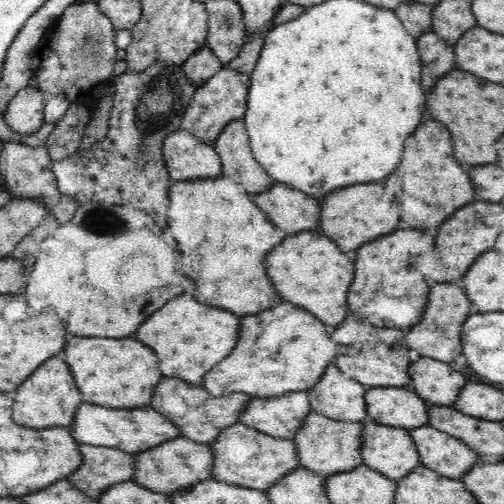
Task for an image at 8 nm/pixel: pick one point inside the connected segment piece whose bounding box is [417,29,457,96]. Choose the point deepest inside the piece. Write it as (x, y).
(437, 57)

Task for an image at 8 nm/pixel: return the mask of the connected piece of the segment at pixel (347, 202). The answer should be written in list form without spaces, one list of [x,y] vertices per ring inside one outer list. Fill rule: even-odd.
[[[370,182],[342,187],[320,197],[318,200],[320,206],[320,232],[334,241],[343,253],[351,255],[361,244],[396,230],[400,227],[400,205],[396,204],[396,201],[390,200],[384,192],[386,192],[385,186]]]

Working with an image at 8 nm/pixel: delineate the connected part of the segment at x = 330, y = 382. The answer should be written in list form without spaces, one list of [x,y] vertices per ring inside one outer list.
[[[333,362],[324,369],[318,382],[305,391],[314,413],[344,422],[360,422],[368,418],[364,385],[345,377]]]

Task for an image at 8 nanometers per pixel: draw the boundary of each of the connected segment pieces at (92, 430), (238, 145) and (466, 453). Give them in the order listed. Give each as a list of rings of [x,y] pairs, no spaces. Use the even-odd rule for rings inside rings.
[[[79,404],[76,409],[76,418],[69,426],[74,440],[97,447],[108,447],[128,452],[130,454],[147,451],[152,447],[181,436],[179,428],[166,416],[162,416],[151,406],[144,408],[100,408],[92,404]]]
[[[243,119],[231,120],[219,135],[214,148],[221,156],[223,176],[244,184],[252,195],[262,194],[274,184],[252,153]]]
[[[429,424],[407,431],[416,443],[421,464],[443,477],[460,479],[474,463],[483,460],[467,444]]]

